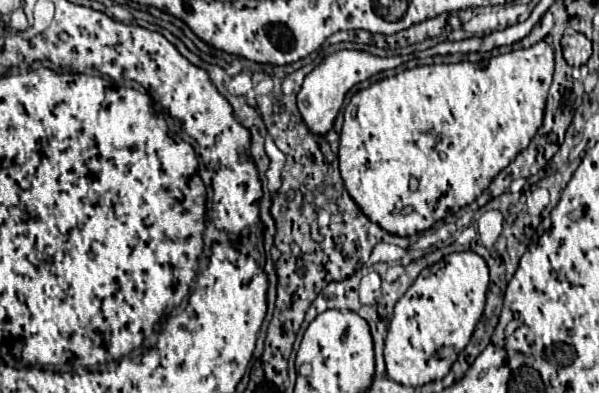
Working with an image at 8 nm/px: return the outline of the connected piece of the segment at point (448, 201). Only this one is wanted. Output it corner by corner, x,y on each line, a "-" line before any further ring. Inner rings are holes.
538,42
526,50
516,50
510,54
500,54
488,62
460,62
460,64
432,64
432,66
418,66
412,70
404,70
392,78
380,80
376,84
372,84
366,90
360,90
352,96
350,104
344,110
344,124
342,124
342,132
340,132
338,158
340,158
340,174
344,180
344,186
350,194
350,198
354,198
354,202
358,204
358,208
378,226
382,226
382,230
396,234
396,236
412,236
416,232
428,230
434,222
442,220
448,212
458,212
460,208
472,204
488,186
490,182
498,176
498,172
502,172
514,158
518,152
522,152
532,136
536,134
536,130
542,126
542,116
544,116
544,106
546,106
546,96
548,96
548,88
552,84
552,74
554,74
554,50
550,48
550,44
546,42
-
416,180
418,188
412,190
410,182

